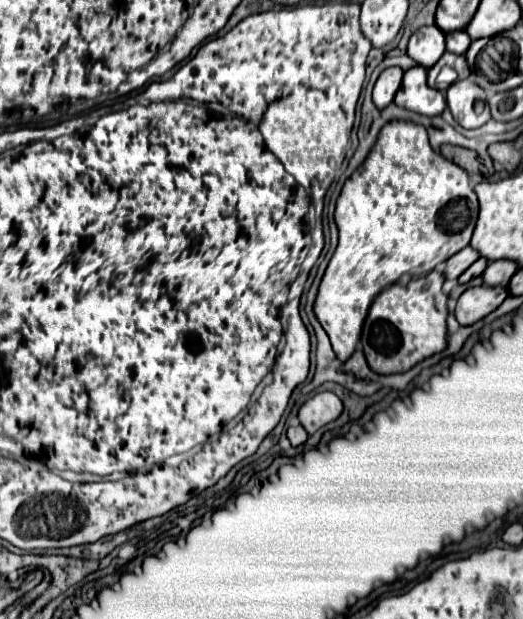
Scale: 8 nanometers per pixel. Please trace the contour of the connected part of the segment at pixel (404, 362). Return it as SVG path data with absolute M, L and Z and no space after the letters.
M431 271L429 275L411 279L407 285L391 285L373 301L363 325L361 345L369 367L375 373L405 373L425 357L447 349L447 295L443 293L445 275Z

